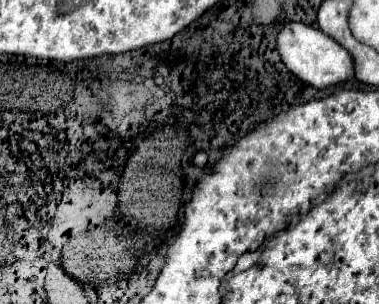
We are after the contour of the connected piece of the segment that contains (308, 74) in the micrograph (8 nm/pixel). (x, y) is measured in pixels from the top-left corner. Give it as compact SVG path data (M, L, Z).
M288 22L280 28L280 32L276 34L276 50L280 52L280 58L286 64L286 68L302 82L314 88L334 86L354 76L352 56L338 42L328 38L324 32L320 32L318 28L306 26L302 22Z

